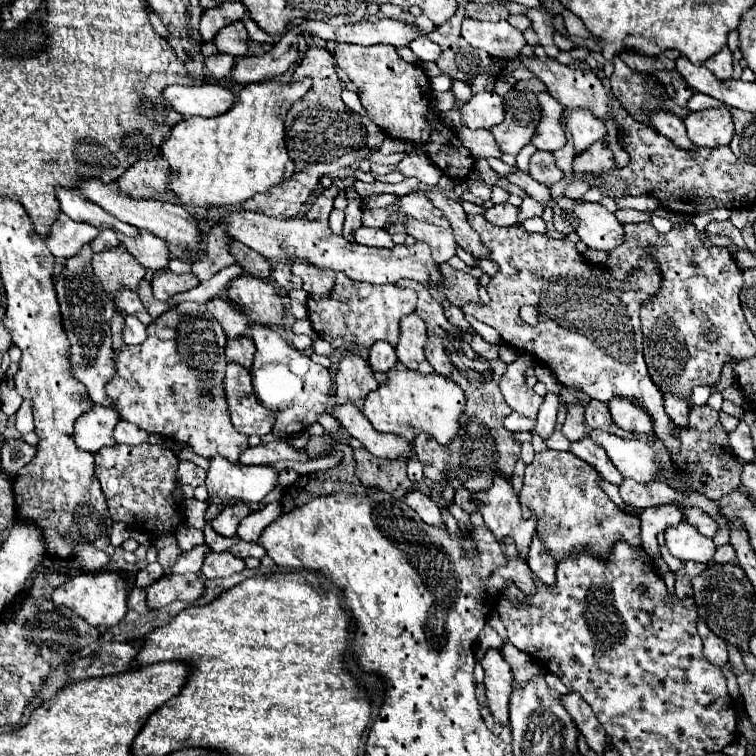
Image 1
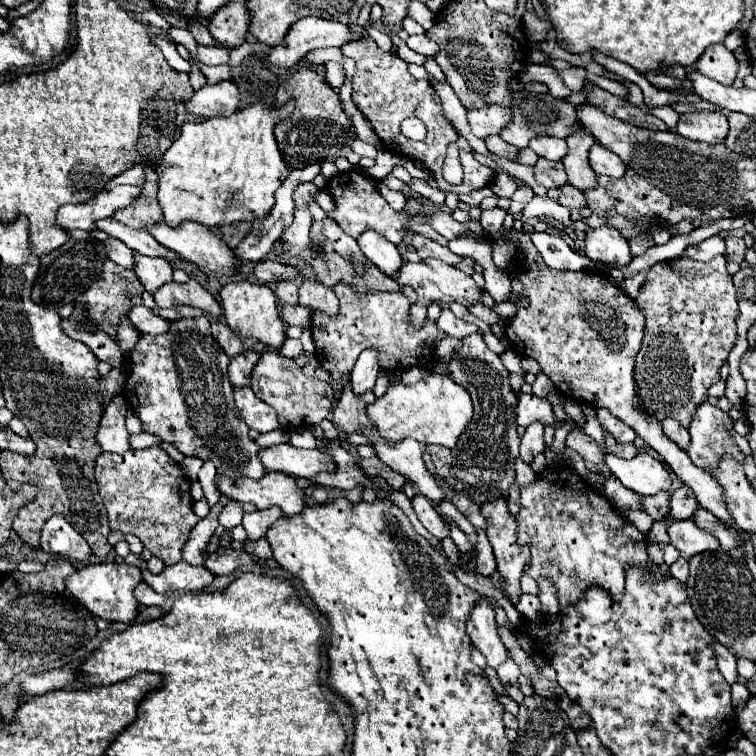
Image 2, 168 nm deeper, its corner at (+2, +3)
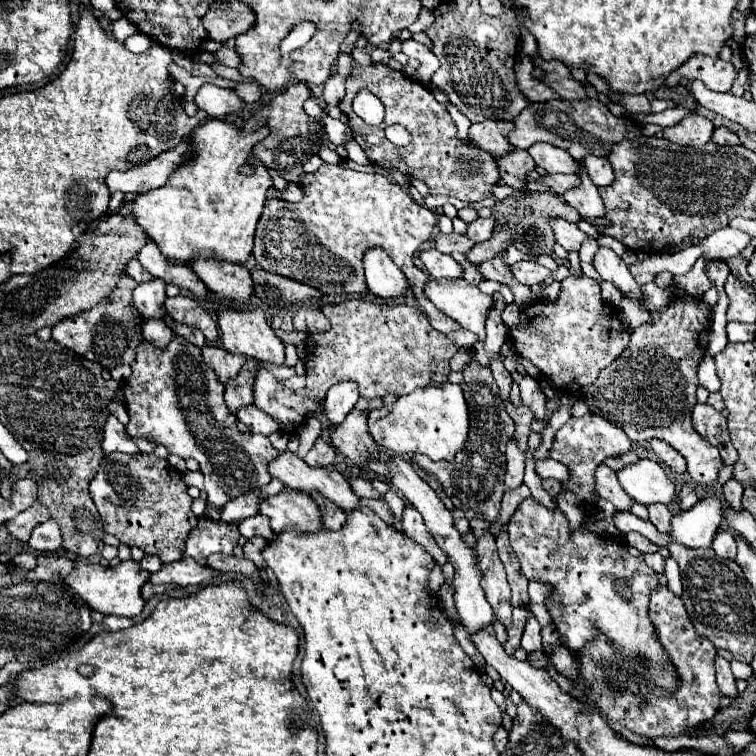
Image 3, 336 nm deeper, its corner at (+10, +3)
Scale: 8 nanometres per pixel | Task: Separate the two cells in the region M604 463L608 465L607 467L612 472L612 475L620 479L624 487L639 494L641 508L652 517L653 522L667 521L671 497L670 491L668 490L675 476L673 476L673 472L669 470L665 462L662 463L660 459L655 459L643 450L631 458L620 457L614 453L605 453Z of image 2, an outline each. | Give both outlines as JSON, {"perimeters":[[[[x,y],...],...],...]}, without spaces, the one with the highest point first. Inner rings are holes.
{"perimeters":[[[[645,450],[639,451],[635,457],[625,458],[614,453],[605,453],[604,463],[608,465],[612,475],[620,479],[628,490],[642,495],[654,495],[662,490],[669,490],[673,472],[665,462],[655,459]]],[[[662,490],[654,495],[642,495],[640,496],[640,504],[643,511],[646,511],[653,522],[655,521],[667,521],[669,513],[670,491]]]]}

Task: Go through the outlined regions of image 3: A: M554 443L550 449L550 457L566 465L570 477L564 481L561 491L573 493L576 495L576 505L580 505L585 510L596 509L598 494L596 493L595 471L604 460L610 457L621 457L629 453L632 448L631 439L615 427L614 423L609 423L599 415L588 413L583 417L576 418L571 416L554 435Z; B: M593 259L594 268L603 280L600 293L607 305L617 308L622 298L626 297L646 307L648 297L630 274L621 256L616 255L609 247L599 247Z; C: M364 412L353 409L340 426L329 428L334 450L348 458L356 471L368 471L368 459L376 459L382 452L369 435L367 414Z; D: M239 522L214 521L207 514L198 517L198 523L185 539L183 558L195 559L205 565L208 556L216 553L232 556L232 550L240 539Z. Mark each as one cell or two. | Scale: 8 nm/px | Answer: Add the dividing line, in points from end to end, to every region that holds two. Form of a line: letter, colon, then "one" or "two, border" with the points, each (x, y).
A: one
B: two, border (603, 281), (607, 280), (622, 297)
C: one
D: one

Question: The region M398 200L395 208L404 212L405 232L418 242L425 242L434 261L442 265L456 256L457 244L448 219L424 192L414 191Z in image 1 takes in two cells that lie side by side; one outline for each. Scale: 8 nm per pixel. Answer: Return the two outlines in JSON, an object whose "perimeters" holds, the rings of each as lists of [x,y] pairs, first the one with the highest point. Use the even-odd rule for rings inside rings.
{"perimeters":[[[[414,191],[400,197],[398,200],[395,208],[400,208],[404,212],[404,218],[414,218],[449,229],[450,224],[444,213],[432,204],[424,192]]],[[[409,217],[405,218],[403,223],[408,235],[413,236],[418,242],[426,243],[433,260],[439,265],[448,263],[450,258],[456,256],[457,244],[454,241],[452,229],[441,228],[441,226]]]]}

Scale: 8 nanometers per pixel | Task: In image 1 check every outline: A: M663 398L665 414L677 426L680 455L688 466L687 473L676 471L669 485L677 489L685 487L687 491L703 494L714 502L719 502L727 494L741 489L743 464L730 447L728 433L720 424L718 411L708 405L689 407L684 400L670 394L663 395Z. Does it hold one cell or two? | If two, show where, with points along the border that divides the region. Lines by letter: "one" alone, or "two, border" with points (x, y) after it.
A: two, border (691, 407), (688, 410), (687, 426), (677, 427)

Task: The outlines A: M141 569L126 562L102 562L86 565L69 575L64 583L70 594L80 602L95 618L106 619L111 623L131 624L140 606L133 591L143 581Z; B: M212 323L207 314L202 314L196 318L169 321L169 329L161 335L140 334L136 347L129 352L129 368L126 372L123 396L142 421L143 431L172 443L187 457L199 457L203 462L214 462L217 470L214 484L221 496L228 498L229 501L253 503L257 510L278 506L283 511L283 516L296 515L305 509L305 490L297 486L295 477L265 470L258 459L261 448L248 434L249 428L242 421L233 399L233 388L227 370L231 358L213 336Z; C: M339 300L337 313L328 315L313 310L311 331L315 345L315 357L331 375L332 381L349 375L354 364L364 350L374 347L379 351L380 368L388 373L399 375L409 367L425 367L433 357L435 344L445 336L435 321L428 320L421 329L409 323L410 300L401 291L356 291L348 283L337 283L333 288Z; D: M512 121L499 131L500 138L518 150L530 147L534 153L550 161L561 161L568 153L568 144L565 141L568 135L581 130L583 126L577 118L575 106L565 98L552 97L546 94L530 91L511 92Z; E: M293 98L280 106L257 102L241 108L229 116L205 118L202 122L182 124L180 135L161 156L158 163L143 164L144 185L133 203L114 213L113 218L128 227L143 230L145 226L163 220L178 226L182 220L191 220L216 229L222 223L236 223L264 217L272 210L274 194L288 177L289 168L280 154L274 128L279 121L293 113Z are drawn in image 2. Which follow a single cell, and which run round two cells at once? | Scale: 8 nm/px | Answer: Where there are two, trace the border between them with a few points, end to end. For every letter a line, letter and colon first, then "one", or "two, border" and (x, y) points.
A: one
B: two, border (266, 470), (258, 478), (247, 475), (230, 477), (222, 471), (217, 472)
C: one
D: two, border (564, 139), (558, 136), (540, 135), (533, 137), (528, 142), (529, 145)
E: two, border (155, 163), (154, 169), (158, 177), (156, 196), (161, 207), (163, 219)

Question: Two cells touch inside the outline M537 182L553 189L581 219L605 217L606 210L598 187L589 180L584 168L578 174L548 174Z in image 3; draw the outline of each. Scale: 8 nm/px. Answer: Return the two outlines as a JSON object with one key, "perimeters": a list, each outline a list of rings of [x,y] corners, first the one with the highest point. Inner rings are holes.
{"perimeters":[[[[581,168],[577,176],[581,180],[580,186],[563,193],[561,199],[572,207],[581,219],[591,220],[596,217],[605,217],[606,210],[598,187],[595,187],[592,180],[589,180],[588,173],[584,168]]],[[[548,174],[544,178],[537,179],[542,185],[547,185],[559,196],[566,193],[569,189],[579,187],[581,180],[577,174]]]]}

